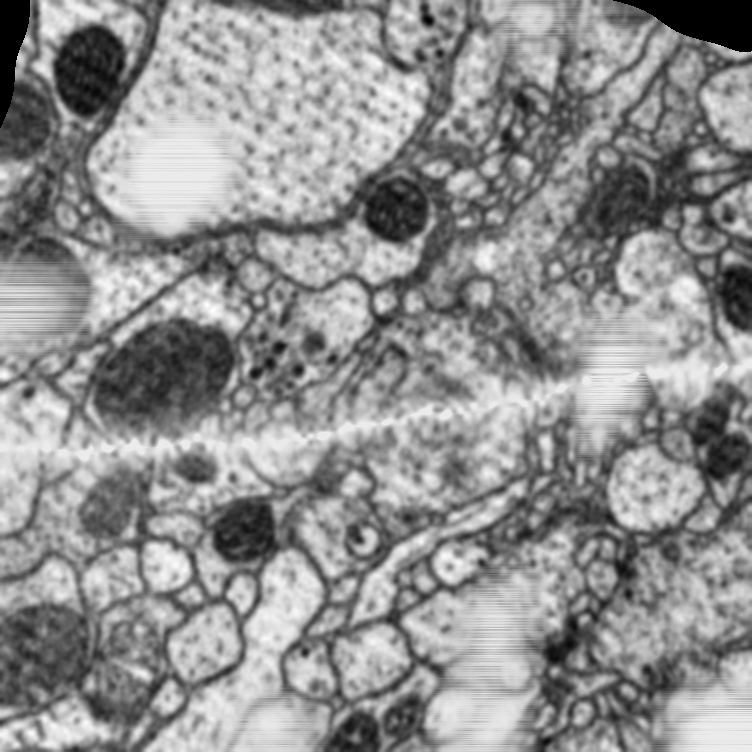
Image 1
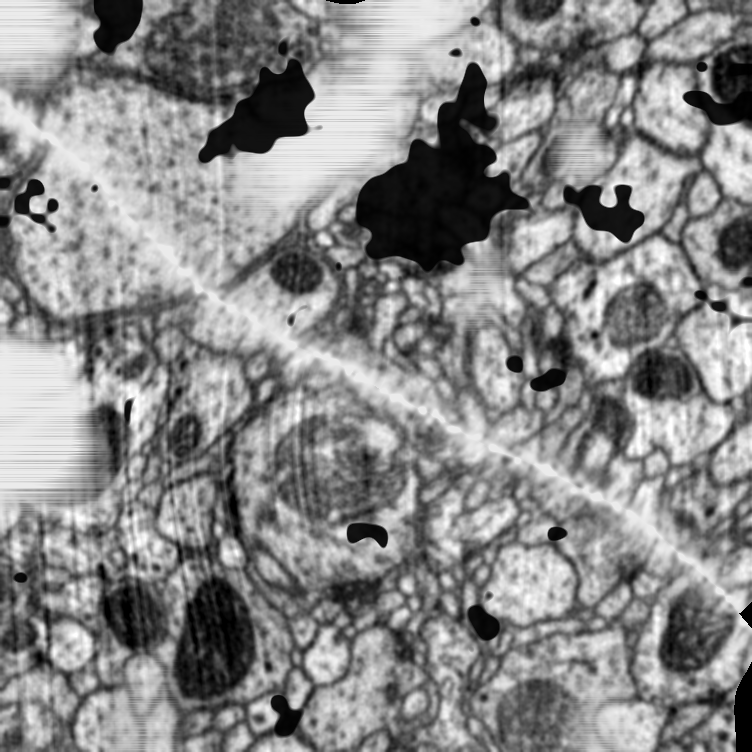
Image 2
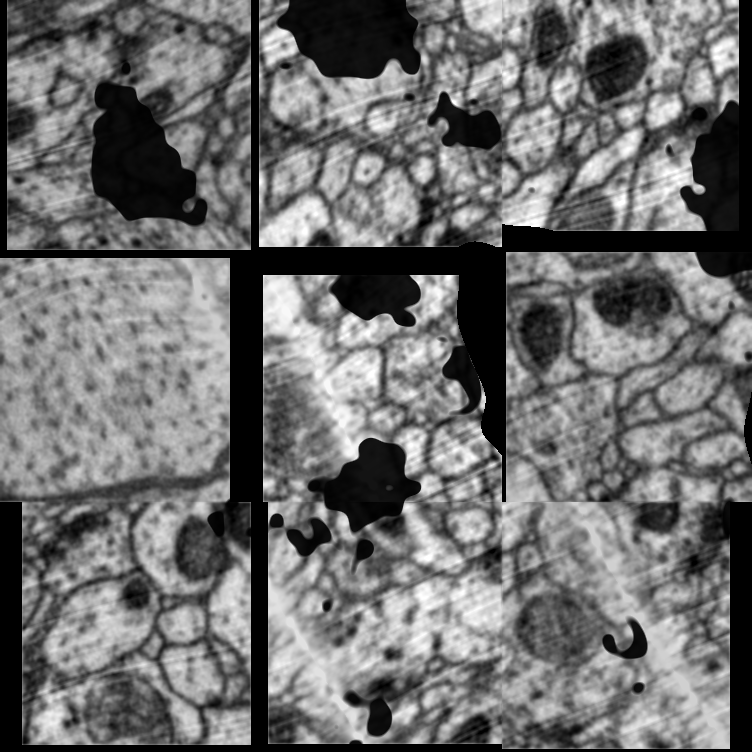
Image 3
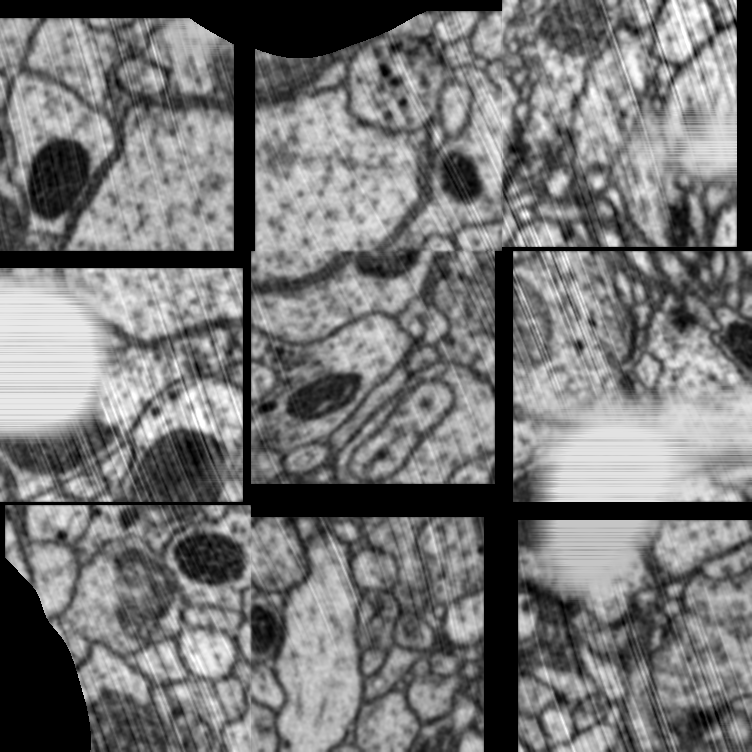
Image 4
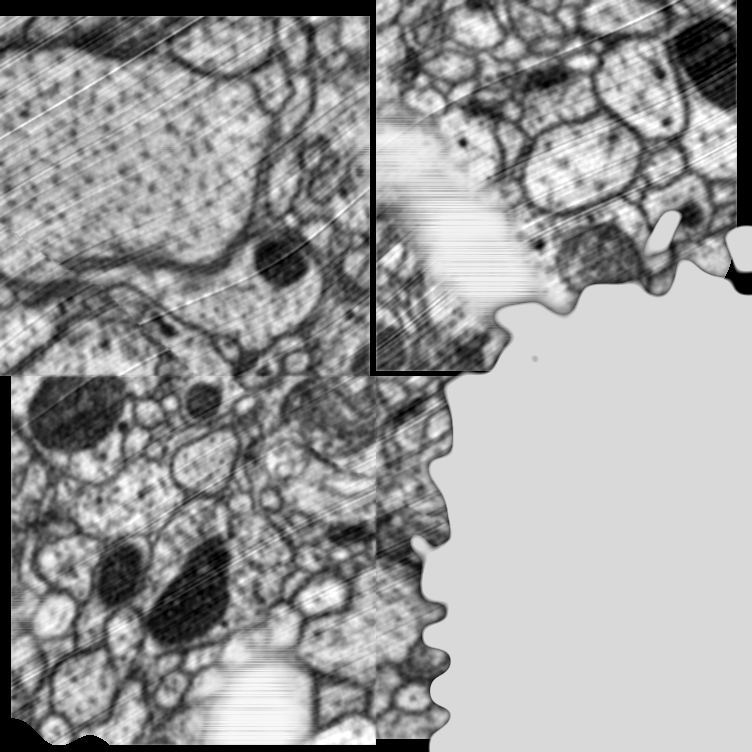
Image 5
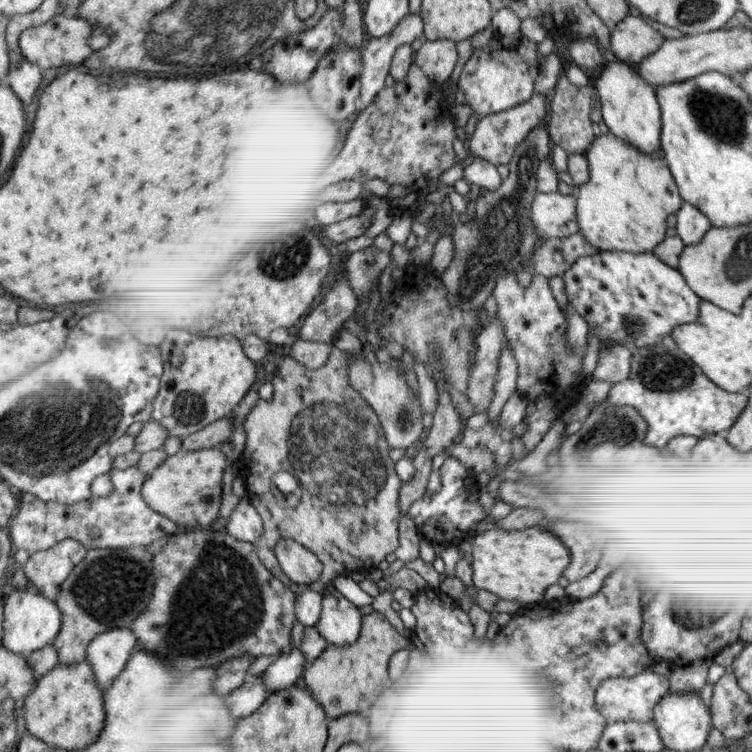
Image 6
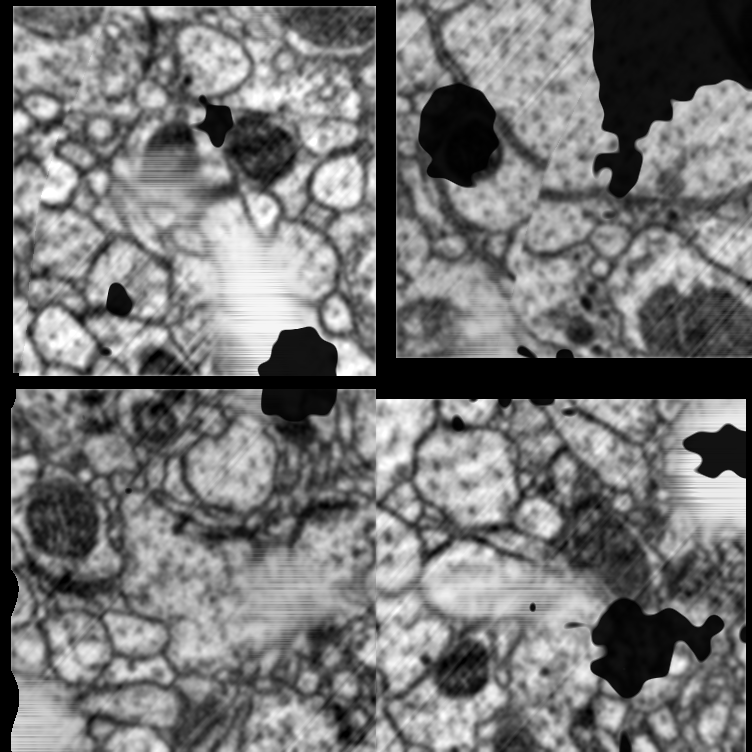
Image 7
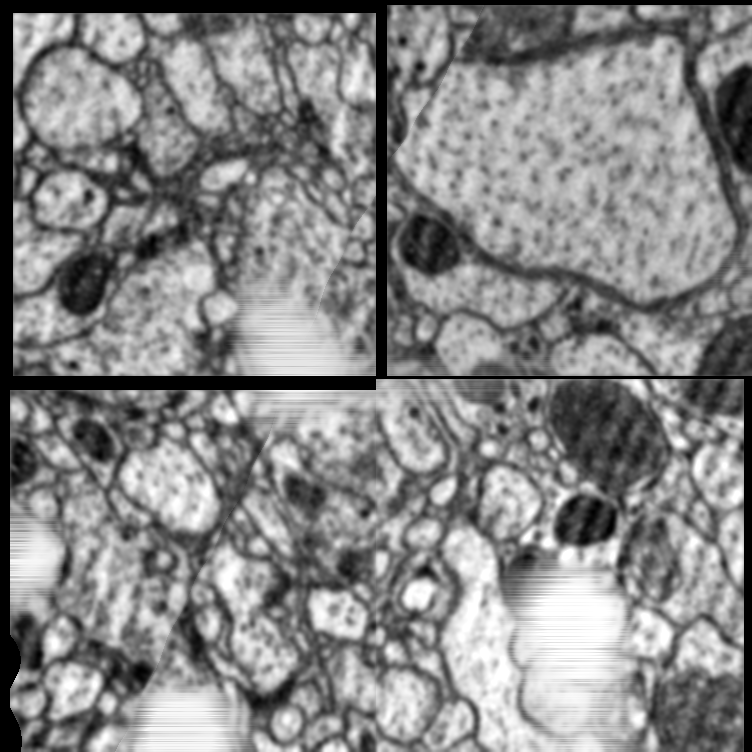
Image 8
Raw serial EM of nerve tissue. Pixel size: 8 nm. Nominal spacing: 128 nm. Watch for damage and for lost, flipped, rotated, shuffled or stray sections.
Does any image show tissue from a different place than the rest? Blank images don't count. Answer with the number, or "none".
none

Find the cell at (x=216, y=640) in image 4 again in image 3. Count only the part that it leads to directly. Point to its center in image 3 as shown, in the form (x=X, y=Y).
(x=507, y=71)

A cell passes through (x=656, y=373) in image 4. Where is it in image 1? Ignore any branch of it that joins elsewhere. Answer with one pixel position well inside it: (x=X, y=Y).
(x=609, y=304)

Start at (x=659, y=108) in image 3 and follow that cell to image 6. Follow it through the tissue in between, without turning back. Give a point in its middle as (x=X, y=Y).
(x=285, y=672)

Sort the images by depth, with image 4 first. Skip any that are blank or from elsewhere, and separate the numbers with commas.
4, 8, 1, 7, 6, 2, 5, 3

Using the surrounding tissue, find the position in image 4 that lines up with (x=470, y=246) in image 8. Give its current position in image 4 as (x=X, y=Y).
(x=342, y=266)

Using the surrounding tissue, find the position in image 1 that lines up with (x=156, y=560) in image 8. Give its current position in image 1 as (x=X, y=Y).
(x=672, y=554)

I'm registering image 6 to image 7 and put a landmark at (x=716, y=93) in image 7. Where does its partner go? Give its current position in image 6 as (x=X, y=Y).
(x=39, y=204)

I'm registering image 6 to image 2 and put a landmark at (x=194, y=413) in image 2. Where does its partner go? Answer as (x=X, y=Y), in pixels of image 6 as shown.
(x=189, y=392)

